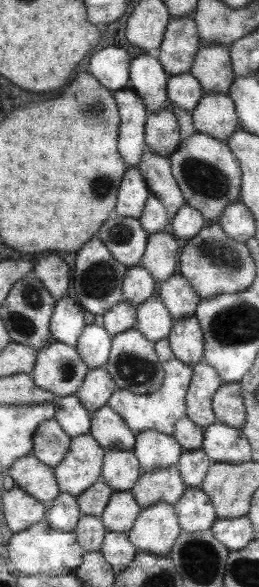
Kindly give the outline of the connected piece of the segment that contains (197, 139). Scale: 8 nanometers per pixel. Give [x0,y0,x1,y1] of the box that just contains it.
[171,133,243,218]

